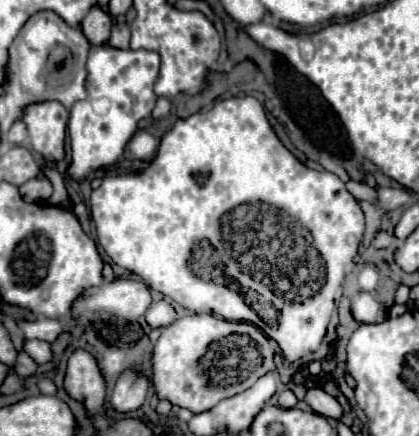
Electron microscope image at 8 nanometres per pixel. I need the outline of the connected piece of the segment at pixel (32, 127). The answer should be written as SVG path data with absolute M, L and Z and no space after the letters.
M58 101L30 103L22 109L20 119L28 129L32 147L48 163L56 163L66 155L64 139L66 139L68 115L70 115L68 109L64 109Z

